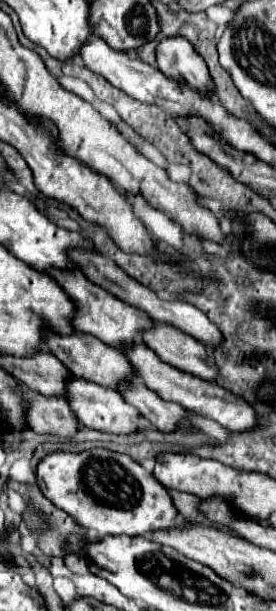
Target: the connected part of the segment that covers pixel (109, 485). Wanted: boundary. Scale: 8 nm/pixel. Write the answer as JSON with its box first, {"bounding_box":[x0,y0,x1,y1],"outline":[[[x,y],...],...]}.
{"bounding_box":[37,447,177,535],"outline":[[[95,447],[83,453],[49,453],[37,465],[37,485],[57,507],[69,513],[75,523],[95,529],[99,535],[149,535],[157,529],[177,525],[177,509],[167,489],[129,455]]]}

